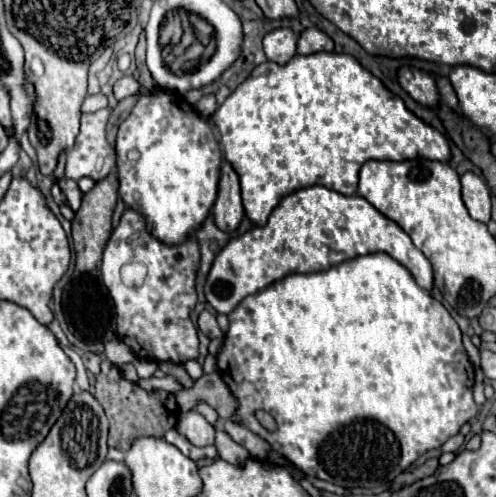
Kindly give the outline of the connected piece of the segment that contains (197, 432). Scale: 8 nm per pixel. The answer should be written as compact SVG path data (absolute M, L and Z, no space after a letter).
M194 409L180 415L176 431L182 433L196 447L206 447L214 443L214 427Z

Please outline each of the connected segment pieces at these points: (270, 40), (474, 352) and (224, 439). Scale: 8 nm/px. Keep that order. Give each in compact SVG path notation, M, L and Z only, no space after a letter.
M276 29L266 33L264 37L264 53L270 61L278 65L286 65L296 55L298 37L292 29Z
M463 334L462 342L463 342L463 345L465 347L465 350L468 354L468 357L469 357L471 363L473 364L473 366L475 368L479 368L480 353L479 353L477 347L472 343L471 338L466 334Z
M224 431L216 433L216 447L218 447L220 459L224 459L232 465L244 465L244 461L250 457L248 451L242 445L238 445L236 441L232 441L232 437L228 437L228 433L224 433Z

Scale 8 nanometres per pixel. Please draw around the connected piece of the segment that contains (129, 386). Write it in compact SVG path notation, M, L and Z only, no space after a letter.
M96 377L96 395L94 395L100 405L106 411L106 417L110 421L110 437L108 437L108 445L116 447L120 451L128 451L128 447L132 445L134 439L138 437L162 437L168 429L172 429L176 425L176 417L178 417L178 405L172 393L166 391L144 391L140 387L136 387L132 381L124 379L120 381L120 385L108 385L108 381L104 381L104 389L100 389L100 377Z

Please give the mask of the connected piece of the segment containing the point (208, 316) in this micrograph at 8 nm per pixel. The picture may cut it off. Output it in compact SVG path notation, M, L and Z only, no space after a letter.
M202 311L202 313L200 313L200 317L198 317L198 327L200 327L202 333L208 335L210 339L222 337L220 327L218 327L218 323L216 323L216 319L214 319L214 315L212 315L210 311Z

